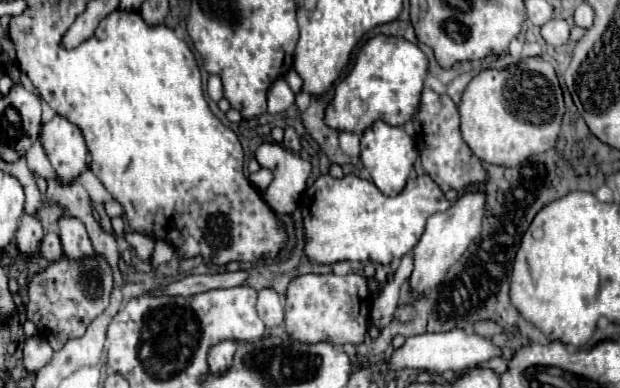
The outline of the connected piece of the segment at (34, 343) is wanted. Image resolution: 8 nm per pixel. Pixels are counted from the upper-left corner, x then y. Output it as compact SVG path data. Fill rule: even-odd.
M40 336L28 338L24 344L24 368L28 372L38 372L42 366L46 366L50 362L52 354L54 352L44 338L40 338Z

